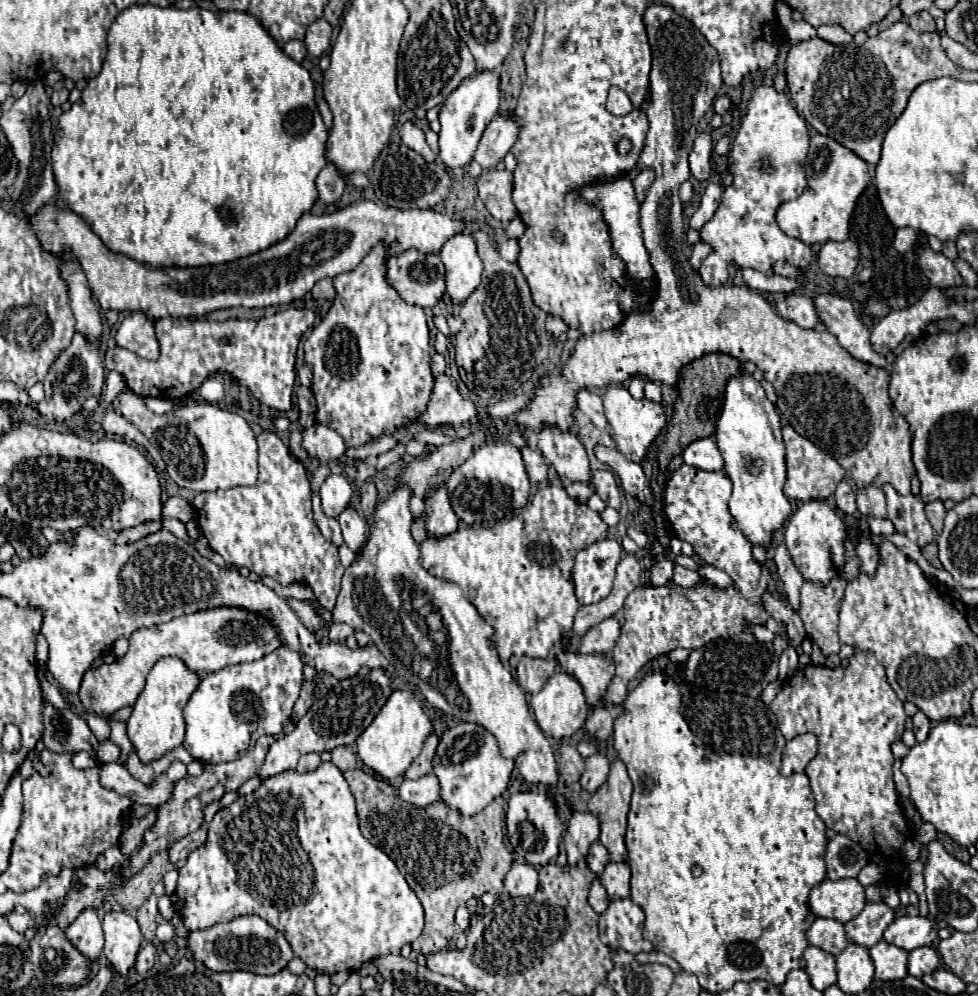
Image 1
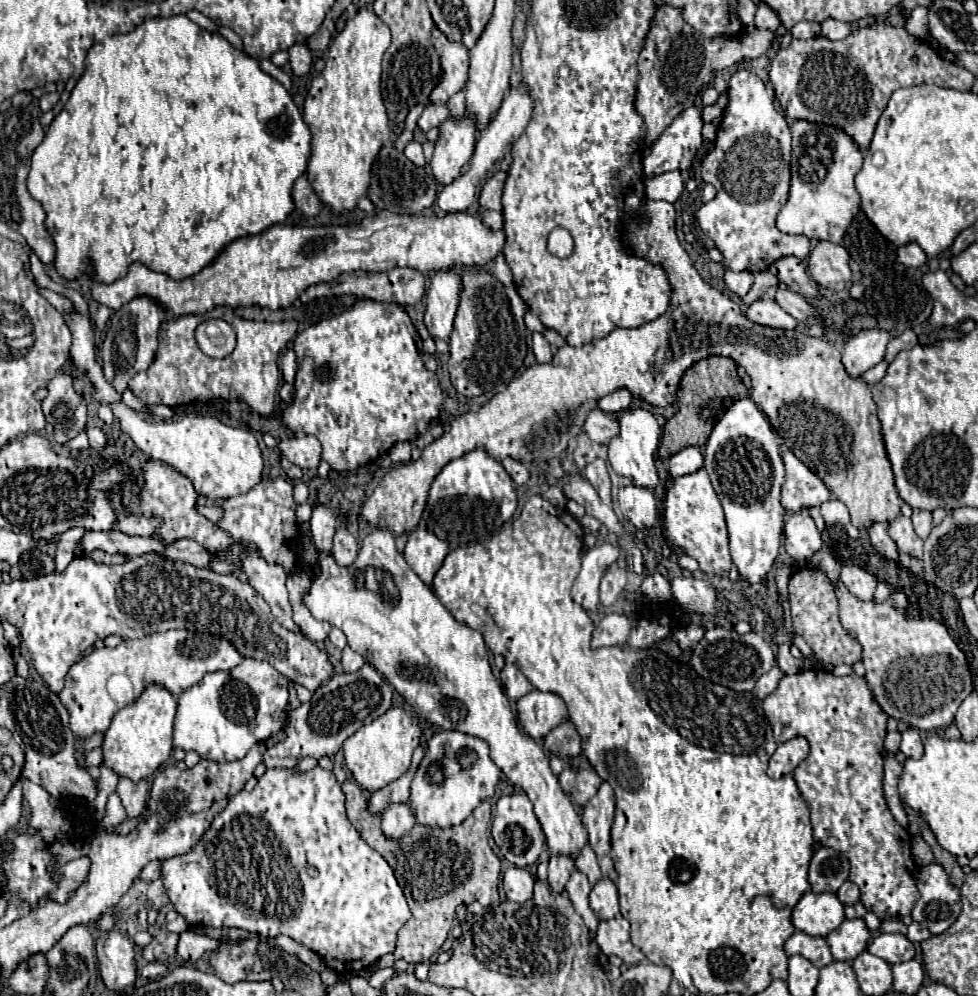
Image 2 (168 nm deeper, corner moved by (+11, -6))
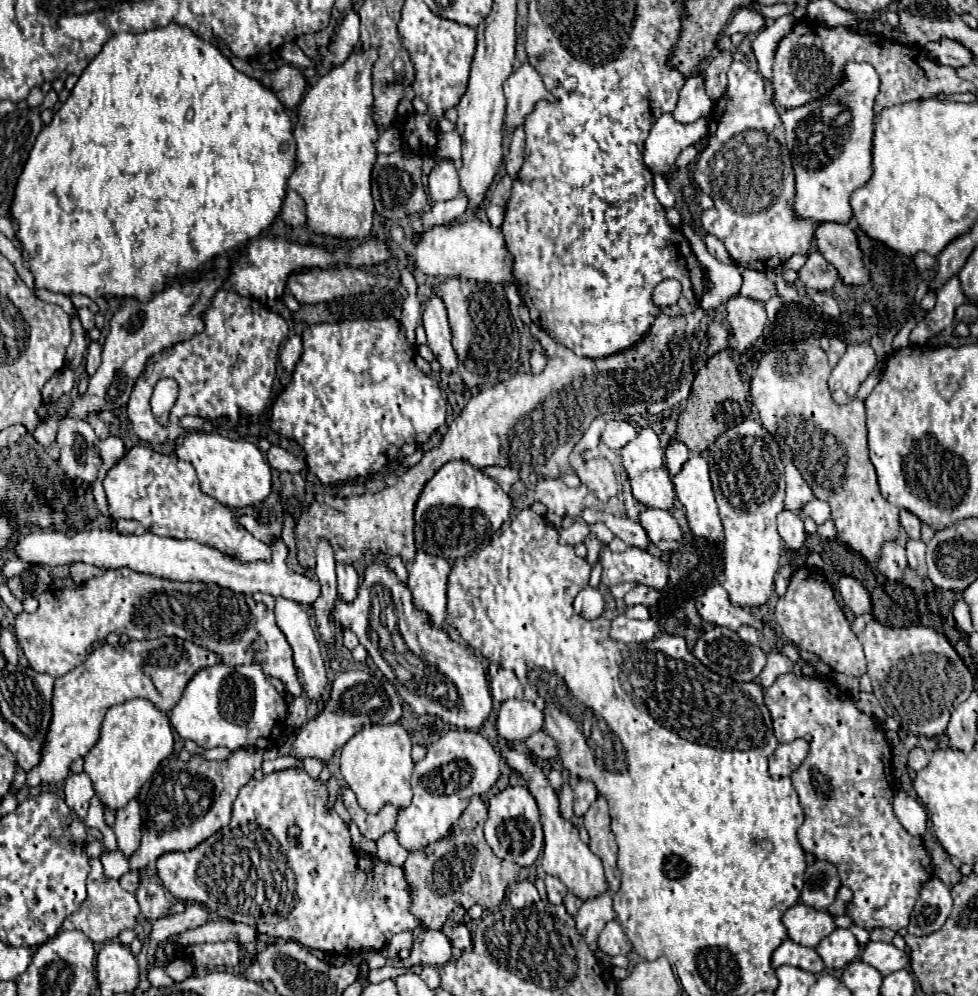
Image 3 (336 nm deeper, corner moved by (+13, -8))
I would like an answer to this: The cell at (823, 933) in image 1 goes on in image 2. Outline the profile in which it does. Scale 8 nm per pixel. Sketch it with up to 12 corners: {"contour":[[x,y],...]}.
{"contour":[[794,931],[788,957],[806,957],[818,969],[834,961],[824,937]]}

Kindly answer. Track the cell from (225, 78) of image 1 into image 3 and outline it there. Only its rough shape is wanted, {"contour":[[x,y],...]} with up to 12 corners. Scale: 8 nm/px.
{"contour":[[112,35],[12,203],[36,287],[148,299],[258,237],[286,107]]}

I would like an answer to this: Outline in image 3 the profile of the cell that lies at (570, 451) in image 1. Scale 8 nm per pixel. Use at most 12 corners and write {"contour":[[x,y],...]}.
{"contour":[[598,509],[582,511],[588,525],[604,523],[626,545],[650,543],[640,523]]}

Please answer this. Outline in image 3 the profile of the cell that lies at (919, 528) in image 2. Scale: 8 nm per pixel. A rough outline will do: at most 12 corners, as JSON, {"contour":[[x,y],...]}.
{"contour":[[900,509],[900,525],[910,539],[920,539],[922,521]]}

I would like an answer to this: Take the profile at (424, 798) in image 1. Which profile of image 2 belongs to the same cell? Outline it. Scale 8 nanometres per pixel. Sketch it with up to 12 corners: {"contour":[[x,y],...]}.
{"contour":[[408,803],[382,813],[382,835],[400,841],[414,827]]}

